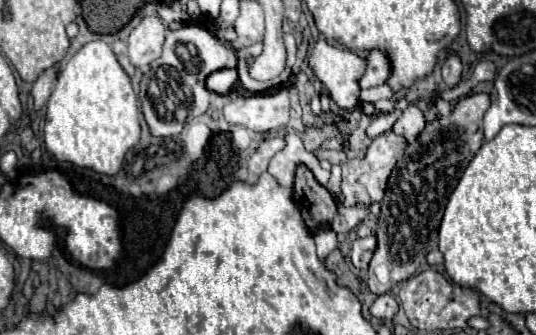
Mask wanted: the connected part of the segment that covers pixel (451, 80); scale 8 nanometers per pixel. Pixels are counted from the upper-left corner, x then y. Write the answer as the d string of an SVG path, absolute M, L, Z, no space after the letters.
M450 52L442 64L442 78L448 86L456 86L460 82L460 74L462 74L462 62L456 52Z

